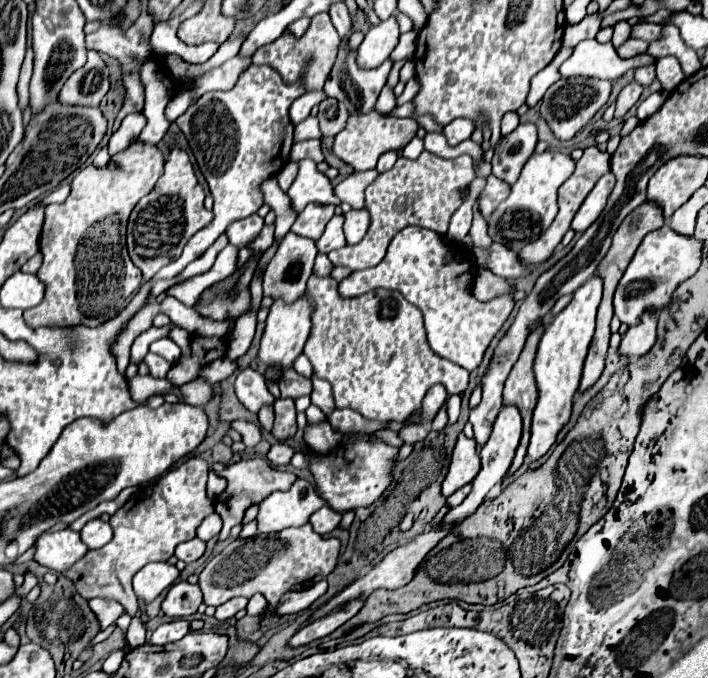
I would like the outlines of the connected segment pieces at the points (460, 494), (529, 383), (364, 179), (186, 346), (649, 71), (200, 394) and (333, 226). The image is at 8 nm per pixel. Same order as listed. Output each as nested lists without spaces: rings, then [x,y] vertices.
[[[471,484],[459,488],[457,492],[453,492],[453,494],[445,500],[445,506],[447,506],[447,508],[455,508],[455,506],[459,506],[459,504],[465,500],[465,496],[467,496],[469,492],[471,492]]]
[[[539,324],[529,334],[529,340],[525,342],[523,352],[505,382],[505,392],[503,392],[505,404],[517,404],[517,408],[521,410],[521,416],[523,416],[523,426],[529,426],[531,414],[537,404],[537,384],[535,384],[535,376],[533,376],[533,360],[535,360],[537,344],[539,344],[543,330],[545,330],[545,326]]]
[[[373,168],[373,170],[365,170],[365,172],[353,172],[349,178],[345,178],[341,184],[335,186],[335,194],[337,194],[343,202],[351,204],[351,208],[361,210],[361,208],[365,208],[363,192],[365,192],[367,184],[377,178],[377,174],[379,174],[379,172],[377,172],[375,168]]]
[[[177,326],[172,328],[168,337],[171,338],[182,350],[182,353],[186,356],[190,355],[190,338],[191,335],[185,329],[178,328]]]
[[[641,66],[635,70],[635,82],[639,82],[641,86],[649,86],[655,80],[655,66]]]
[[[203,378],[185,384],[185,388],[181,388],[181,392],[185,396],[185,402],[191,406],[205,406],[213,398],[213,386]]]
[[[333,216],[323,232],[323,236],[317,240],[317,248],[323,254],[329,254],[331,250],[337,250],[341,246],[345,246],[345,234],[343,234],[343,222],[345,216]]]

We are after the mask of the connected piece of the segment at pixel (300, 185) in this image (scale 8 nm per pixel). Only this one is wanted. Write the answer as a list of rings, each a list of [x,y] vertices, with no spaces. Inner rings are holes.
[[[305,158],[299,162],[299,174],[291,188],[287,190],[287,196],[291,198],[291,208],[295,214],[301,214],[301,210],[309,202],[319,204],[333,204],[339,206],[339,198],[333,194],[333,186],[329,178],[315,168],[317,164],[311,158]]]

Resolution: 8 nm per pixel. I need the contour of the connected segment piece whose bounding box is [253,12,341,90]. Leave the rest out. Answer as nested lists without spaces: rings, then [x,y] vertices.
[[[321,12],[317,16],[313,16],[309,32],[305,32],[305,36],[301,40],[289,40],[289,36],[281,36],[271,44],[261,46],[255,54],[253,54],[253,64],[269,64],[273,66],[287,84],[297,82],[297,78],[301,78],[305,72],[305,84],[307,90],[321,90],[327,76],[329,76],[329,68],[333,66],[333,56],[337,54],[337,42],[339,42],[339,34],[335,32],[329,14]]]

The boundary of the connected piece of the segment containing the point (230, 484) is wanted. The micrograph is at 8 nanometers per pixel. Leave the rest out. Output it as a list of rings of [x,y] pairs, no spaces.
[[[249,458],[249,460],[239,460],[237,464],[233,466],[227,466],[225,470],[217,472],[217,476],[225,478],[227,480],[227,488],[215,498],[215,512],[221,516],[223,520],[223,528],[219,532],[219,540],[225,540],[229,538],[229,532],[233,526],[237,526],[245,514],[245,510],[253,504],[259,504],[261,500],[265,500],[271,492],[275,490],[285,490],[293,484],[293,480],[297,478],[295,474],[291,472],[281,472],[281,470],[275,470],[267,464],[267,460],[263,458]]]

